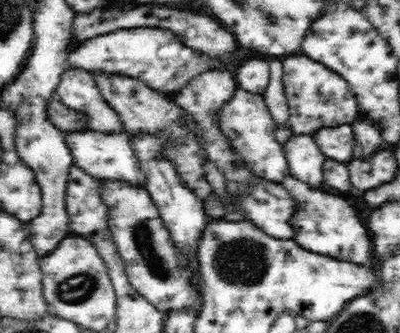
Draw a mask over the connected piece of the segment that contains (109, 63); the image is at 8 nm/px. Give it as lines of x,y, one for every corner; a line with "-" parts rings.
120,28
91,37
66,55
70,68
98,76
126,76
162,92
179,92
202,71
210,70
206,60
194,54
170,31
156,28

